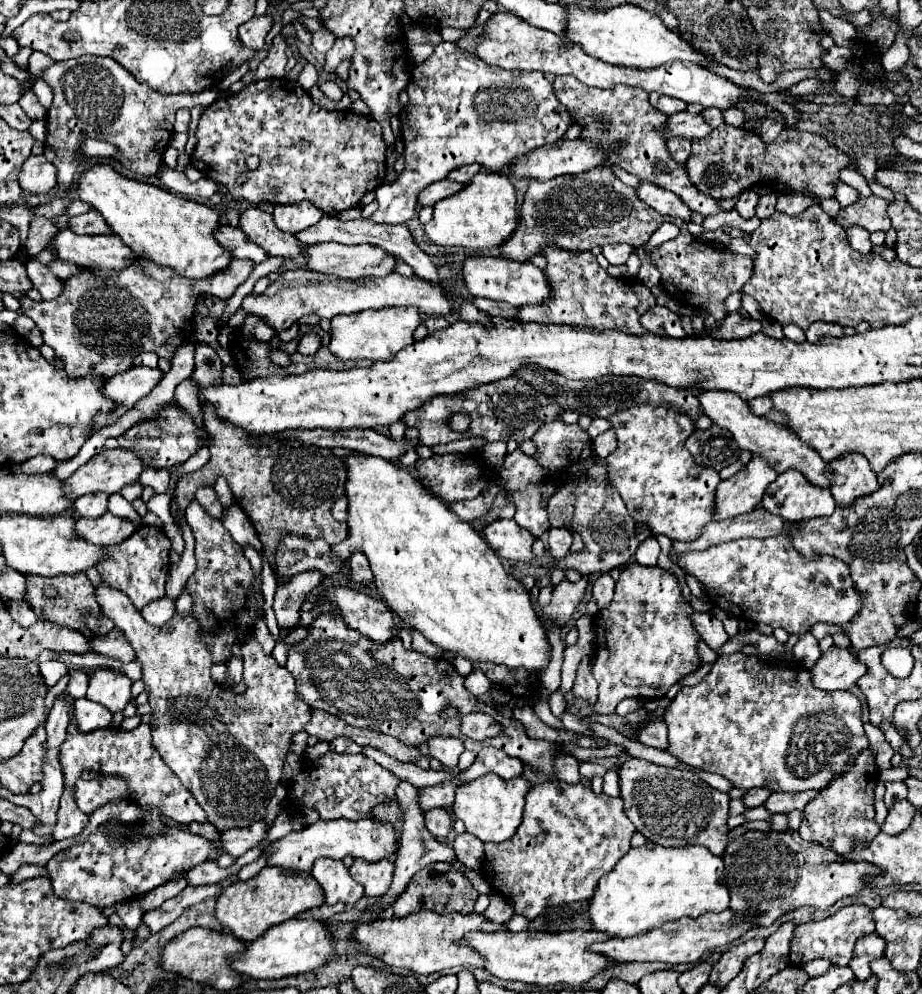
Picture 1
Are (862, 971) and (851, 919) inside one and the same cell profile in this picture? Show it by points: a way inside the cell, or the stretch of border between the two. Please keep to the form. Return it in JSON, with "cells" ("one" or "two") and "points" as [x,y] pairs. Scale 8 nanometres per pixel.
{"cells":"two","points":[[848,965],[857,940],[875,931]]}

